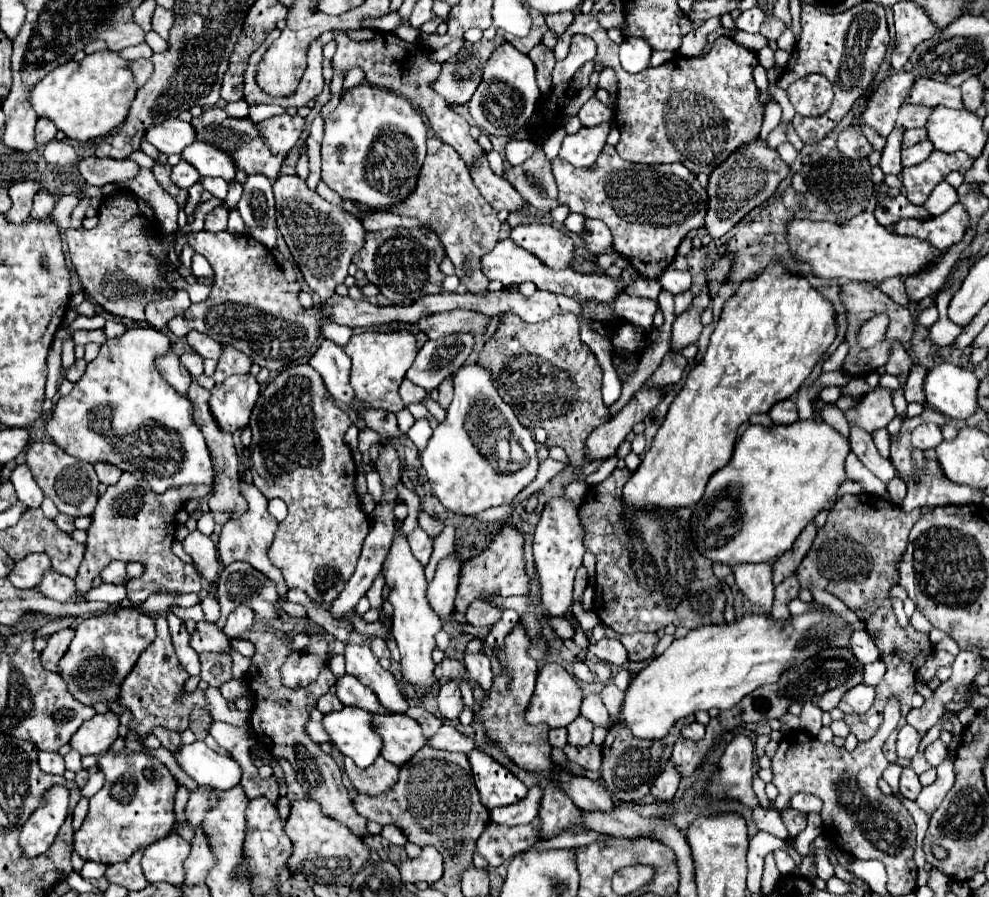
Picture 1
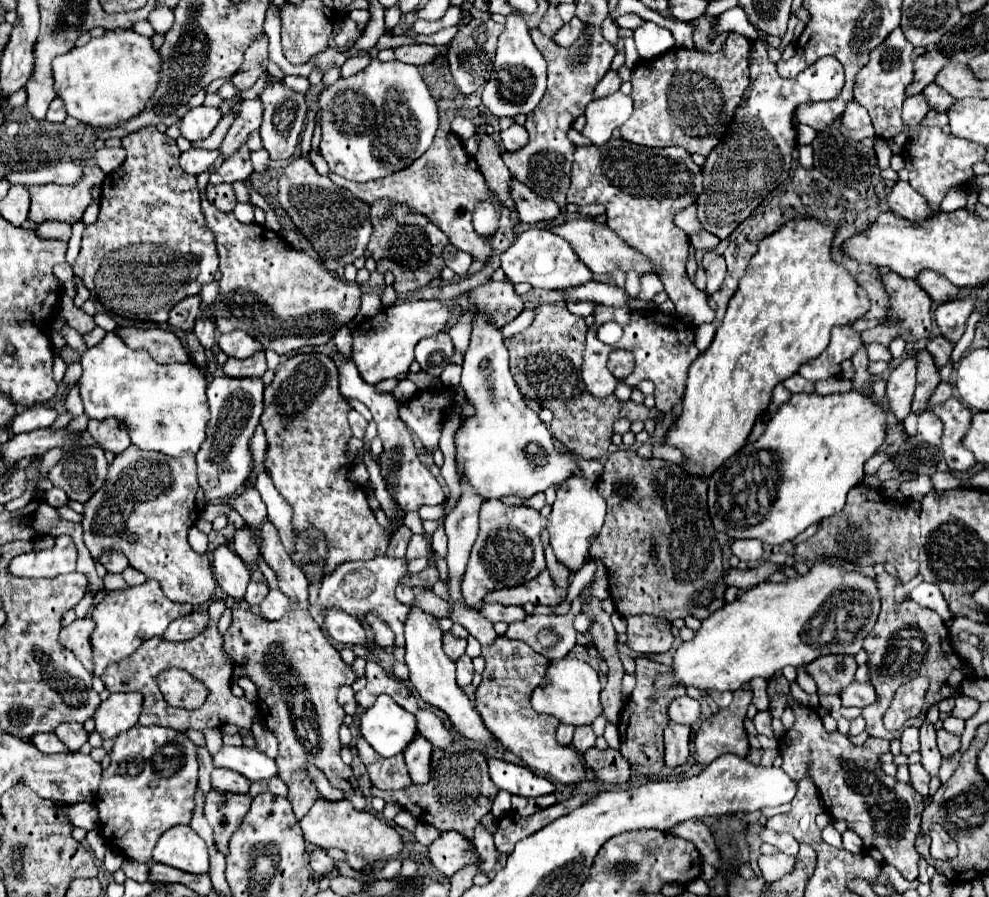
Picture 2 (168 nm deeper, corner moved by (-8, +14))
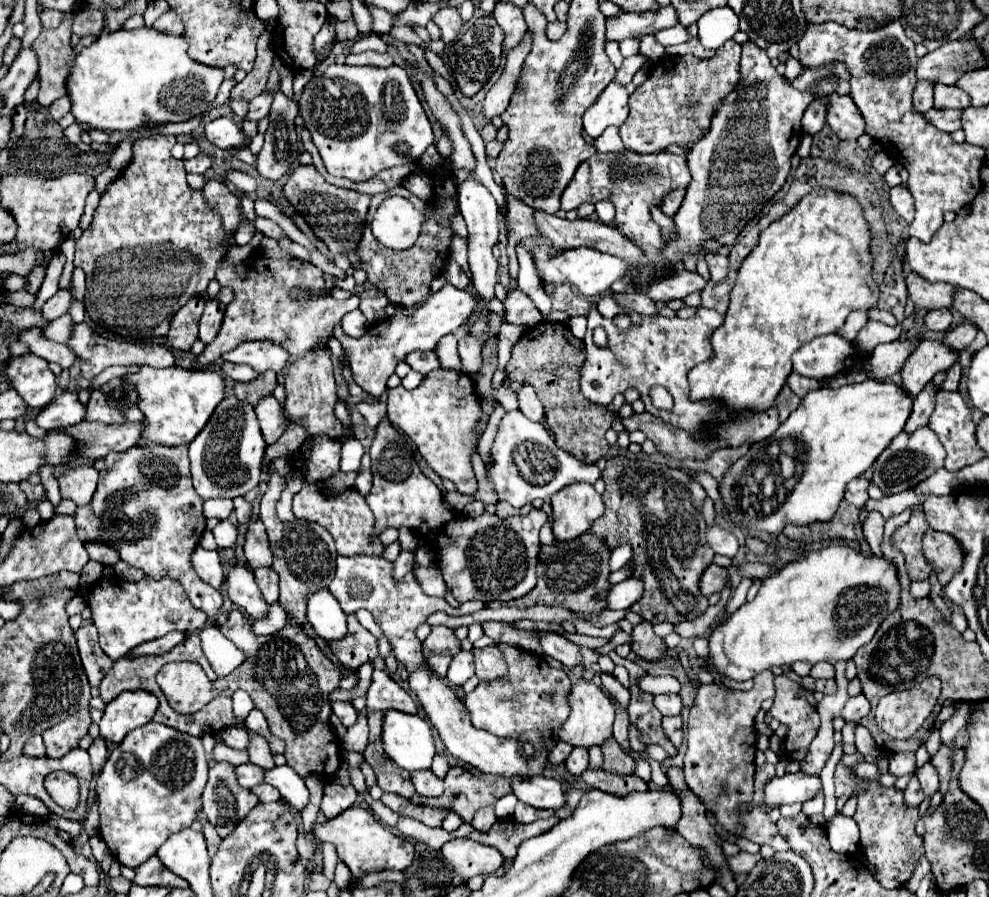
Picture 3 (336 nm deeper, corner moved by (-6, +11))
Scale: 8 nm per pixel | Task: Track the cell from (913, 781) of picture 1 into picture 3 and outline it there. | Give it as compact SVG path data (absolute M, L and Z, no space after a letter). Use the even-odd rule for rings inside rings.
M916 777L910 779L908 787L904 789L904 795L906 795L906 803L912 805L912 807L914 805L920 805L924 801L924 791L920 791L920 783L918 783Z

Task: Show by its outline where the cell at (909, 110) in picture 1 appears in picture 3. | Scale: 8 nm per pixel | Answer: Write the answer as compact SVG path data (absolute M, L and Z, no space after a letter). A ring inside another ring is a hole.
M934 85L934 107L936 109L966 109L970 97L952 85Z

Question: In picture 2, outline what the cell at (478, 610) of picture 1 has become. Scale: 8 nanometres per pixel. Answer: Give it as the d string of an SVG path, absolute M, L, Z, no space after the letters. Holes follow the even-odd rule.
M548 570L540 572L534 580L518 586L518 588L508 588L502 592L490 592L486 596L488 604L504 604L504 606L524 606L526 602L532 604L546 604L546 606L556 606L566 600L568 590L558 588L548 574Z

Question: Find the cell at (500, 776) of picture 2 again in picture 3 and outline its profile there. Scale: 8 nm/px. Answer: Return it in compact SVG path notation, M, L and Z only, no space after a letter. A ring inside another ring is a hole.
M536 777L536 779L510 779L512 793L526 805L538 807L538 809L560 809L566 799L560 789L560 783L548 777Z

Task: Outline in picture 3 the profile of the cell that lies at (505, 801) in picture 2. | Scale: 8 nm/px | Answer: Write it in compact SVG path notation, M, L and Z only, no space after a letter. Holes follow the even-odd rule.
M510 793L510 795L506 795L504 799L500 799L496 805L494 805L494 809L496 809L496 817L498 819L510 819L512 817L512 813L514 813L514 805L518 803L518 799Z

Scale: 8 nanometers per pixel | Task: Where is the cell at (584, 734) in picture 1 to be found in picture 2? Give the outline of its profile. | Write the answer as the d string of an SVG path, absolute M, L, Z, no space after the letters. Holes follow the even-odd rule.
M586 726L586 728L576 728L574 732L574 740L572 740L572 746L578 754L584 754L588 748L592 748L596 742L596 736L592 732L592 726Z

